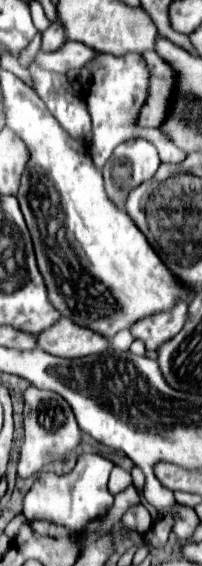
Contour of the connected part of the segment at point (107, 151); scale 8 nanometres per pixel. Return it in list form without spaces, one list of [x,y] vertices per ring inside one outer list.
[[[96,52],[96,56],[86,64],[88,72],[92,74],[92,86],[86,94],[88,112],[92,118],[92,140],[88,146],[88,154],[92,162],[102,168],[106,160],[110,158],[112,150],[132,138],[146,138],[150,144],[156,146],[160,162],[182,162],[186,154],[178,150],[172,142],[168,142],[160,130],[156,128],[142,128],[136,124],[136,116],[146,100],[146,86],[150,72],[146,68],[146,62],[140,54],[128,54],[128,56],[108,56],[102,52]]]

